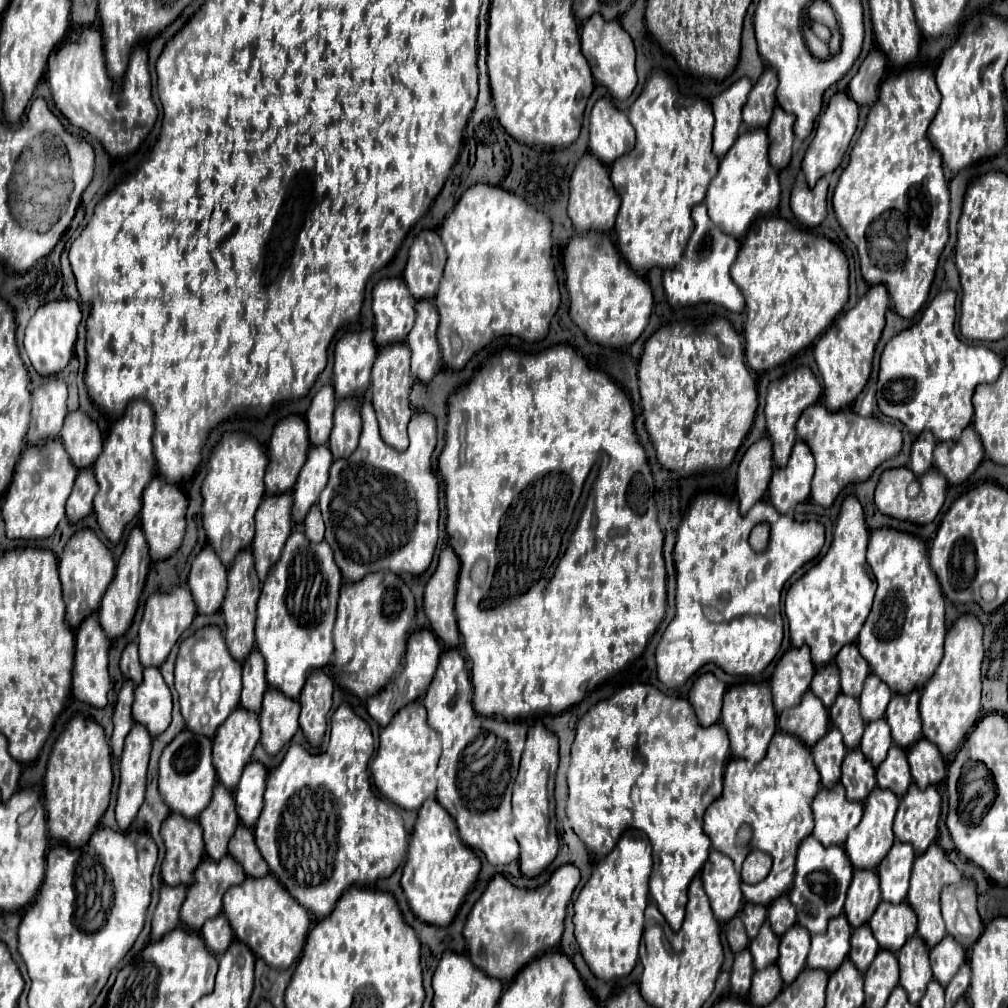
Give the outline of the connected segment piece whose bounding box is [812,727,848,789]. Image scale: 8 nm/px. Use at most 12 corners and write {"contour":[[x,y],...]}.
{"contour":[[836,727],[812,747],[822,785],[840,781],[848,749]]}

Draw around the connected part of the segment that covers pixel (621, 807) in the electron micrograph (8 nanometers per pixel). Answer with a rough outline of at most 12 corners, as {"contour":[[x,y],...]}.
{"contour":[[642,683],[572,743],[566,815],[596,857],[652,845],[672,931],[710,853],[728,737]]}

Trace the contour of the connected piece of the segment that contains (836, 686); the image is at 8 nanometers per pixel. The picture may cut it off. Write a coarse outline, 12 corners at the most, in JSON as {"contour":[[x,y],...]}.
{"contour":[[836,663],[814,673],[810,691],[832,707],[840,693]]}

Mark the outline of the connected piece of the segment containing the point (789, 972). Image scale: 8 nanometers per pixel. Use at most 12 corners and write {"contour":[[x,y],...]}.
{"contour":[[794,925],[780,937],[776,961],[784,985],[806,967],[810,933]]}

